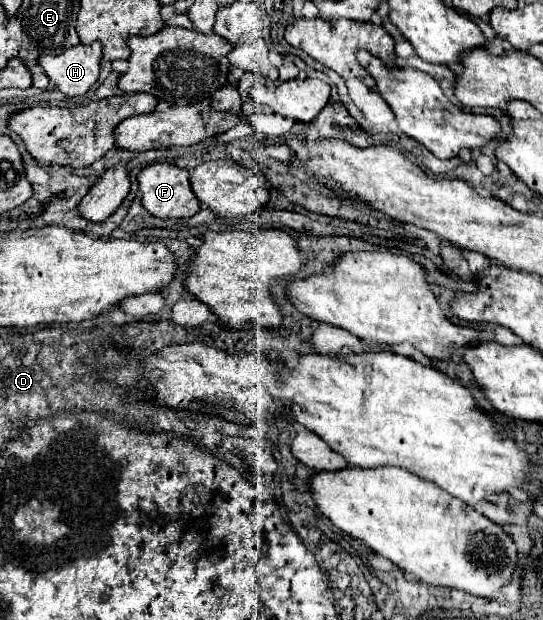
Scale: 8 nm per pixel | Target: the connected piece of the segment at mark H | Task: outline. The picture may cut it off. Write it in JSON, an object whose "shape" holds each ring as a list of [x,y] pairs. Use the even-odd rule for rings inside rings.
{"shape":[[[99,41],[93,45],[77,45],[55,57],[39,57],[39,65],[59,91],[69,97],[79,97],[85,95],[99,79],[101,49]]]}

